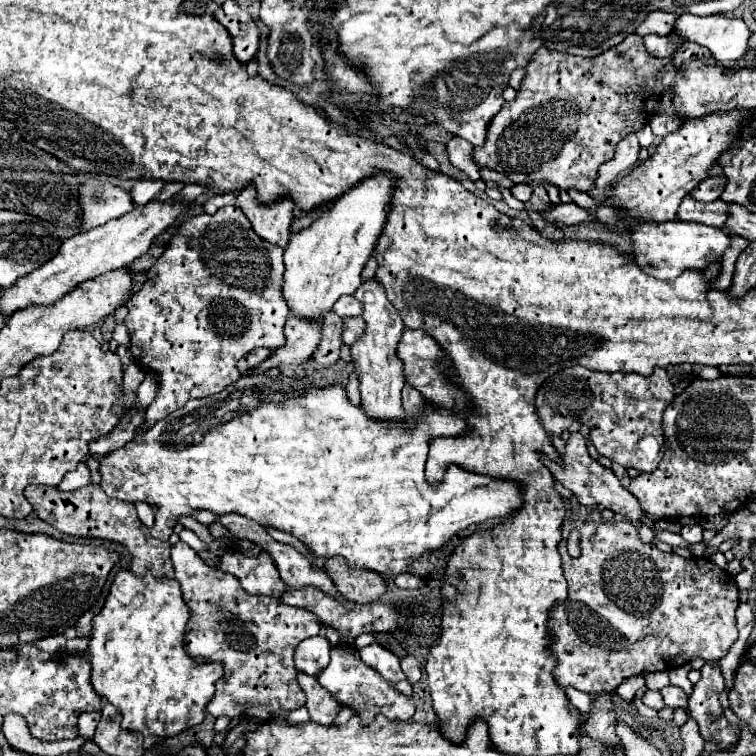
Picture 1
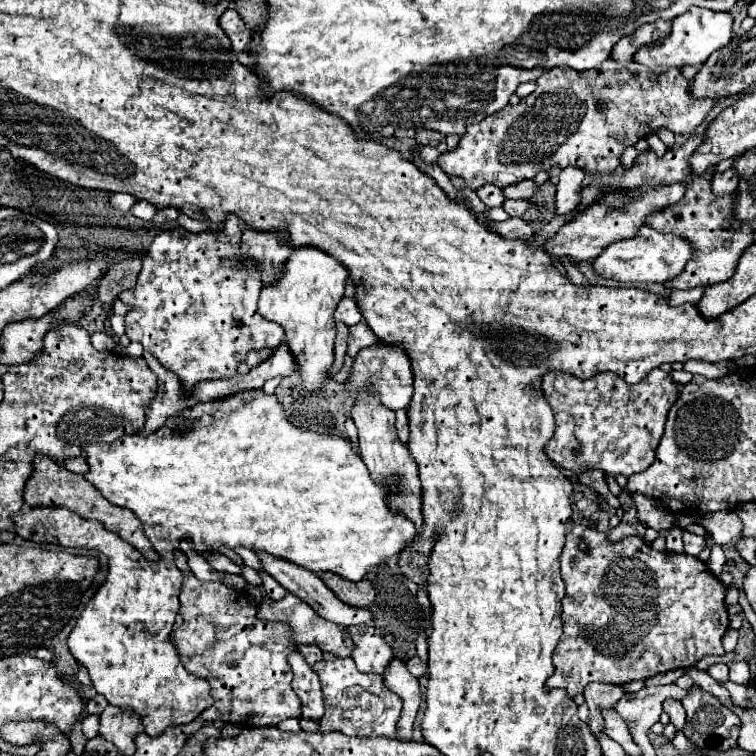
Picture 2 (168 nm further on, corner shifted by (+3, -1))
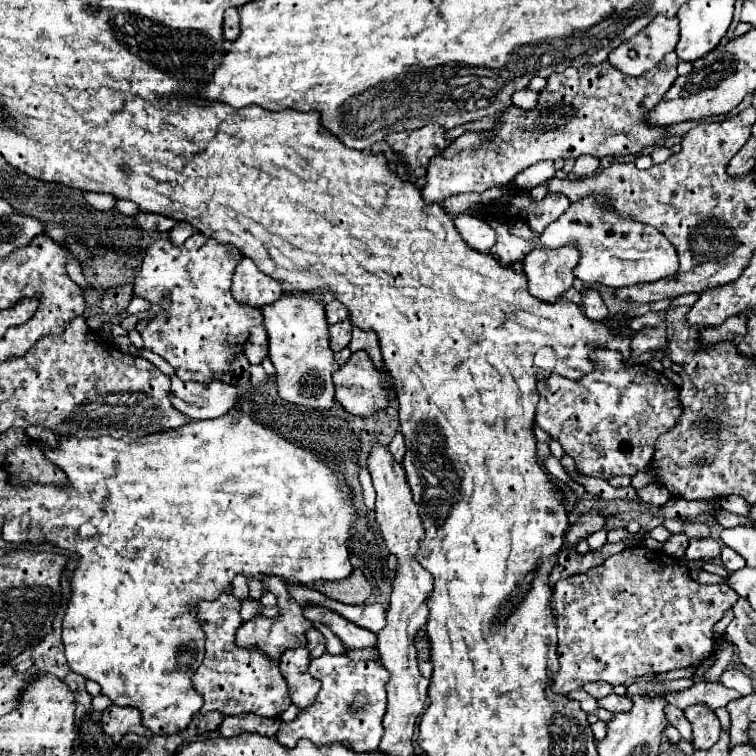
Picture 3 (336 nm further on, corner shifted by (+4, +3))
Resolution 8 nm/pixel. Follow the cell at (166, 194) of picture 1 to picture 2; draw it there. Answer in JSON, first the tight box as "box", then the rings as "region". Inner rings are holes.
{"box":[131,201,157,221],"region":[[[137,201],[137,205],[133,205],[131,213],[133,213],[135,217],[139,217],[139,219],[151,221],[151,219],[155,217],[155,213],[157,213],[157,207],[155,207],[153,203],[149,203],[149,201]]]}

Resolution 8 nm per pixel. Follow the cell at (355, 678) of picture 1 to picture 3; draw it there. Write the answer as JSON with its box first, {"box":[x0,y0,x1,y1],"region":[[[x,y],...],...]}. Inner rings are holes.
{"box":[276,653,390,753],"region":[[[324,653],[322,657],[312,659],[308,671],[312,677],[320,679],[320,693],[310,707],[300,709],[294,721],[280,725],[276,741],[284,749],[294,749],[298,739],[308,739],[314,745],[342,743],[356,753],[376,751],[384,735],[382,717],[386,711],[386,683],[390,679],[388,671],[384,671],[384,667],[374,661],[352,661],[346,655],[332,653]],[[362,709],[372,711],[372,721],[360,721],[356,717],[356,711]]]}

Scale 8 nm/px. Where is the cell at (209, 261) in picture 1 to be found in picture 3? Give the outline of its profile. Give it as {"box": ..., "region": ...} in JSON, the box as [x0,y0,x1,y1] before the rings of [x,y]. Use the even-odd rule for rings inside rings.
{"box":[134,235,262,381],"region":[[[192,235],[180,247],[156,241],[146,251],[136,277],[134,295],[156,303],[162,311],[152,321],[136,325],[144,347],[168,361],[182,381],[214,381],[230,369],[230,361],[242,353],[250,327],[262,325],[262,313],[240,307],[232,299],[232,273],[242,255],[232,245],[222,245],[206,235]]]}

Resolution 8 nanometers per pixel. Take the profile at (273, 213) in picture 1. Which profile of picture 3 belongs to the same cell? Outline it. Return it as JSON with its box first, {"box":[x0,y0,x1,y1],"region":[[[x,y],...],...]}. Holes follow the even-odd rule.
{"box":[232,257,282,309],"region":[[[242,257],[232,281],[232,295],[238,303],[260,309],[278,301],[282,297],[282,289],[276,279],[264,275],[250,259]]]}

